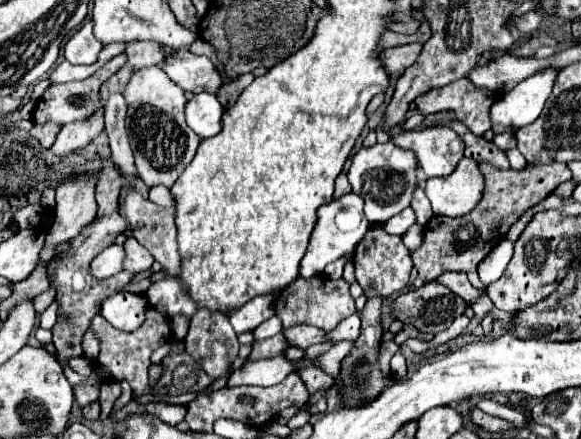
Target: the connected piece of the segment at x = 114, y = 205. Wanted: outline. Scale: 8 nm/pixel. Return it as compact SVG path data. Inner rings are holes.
M105 161L101 165L97 193L95 193L97 205L99 205L95 223L87 229L87 235L75 237L71 241L71 249L65 253L59 253L53 259L53 263L49 265L49 281L51 281L51 285L55 285L57 301L59 301L59 319L53 327L53 345L57 349L57 359L61 361L61 365L65 365L69 357L83 355L81 339L83 339L83 333L87 331L91 319L95 317L101 299L105 299L107 295L113 295L117 289L121 289L123 285L127 285L135 279L135 273L131 273L131 271L121 271L121 273L117 273L117 277L105 279L105 281L97 281L95 277L89 275L89 263L93 261L93 257L97 253L101 253L107 245L115 243L115 239L127 231L127 221L119 215L119 195L123 193L123 189L125 189L125 177L121 175L119 167L113 161Z

